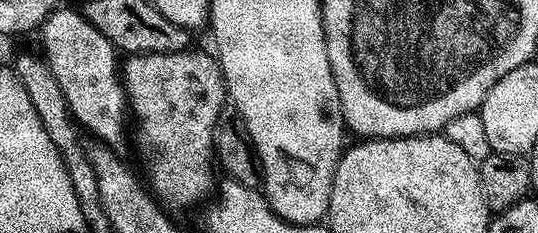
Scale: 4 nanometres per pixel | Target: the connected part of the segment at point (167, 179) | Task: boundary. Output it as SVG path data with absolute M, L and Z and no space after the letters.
M186 49L130 54L126 58L126 67L123 70L121 67L120 70L120 82L124 87L129 109L131 106L138 117L138 158L146 173L145 181L153 197L163 207L171 206L174 210L186 210L189 206L204 201L210 193L215 193L214 129L220 112L228 102L226 81L222 78L222 68L218 65L217 57L213 53L205 54L202 50Z

